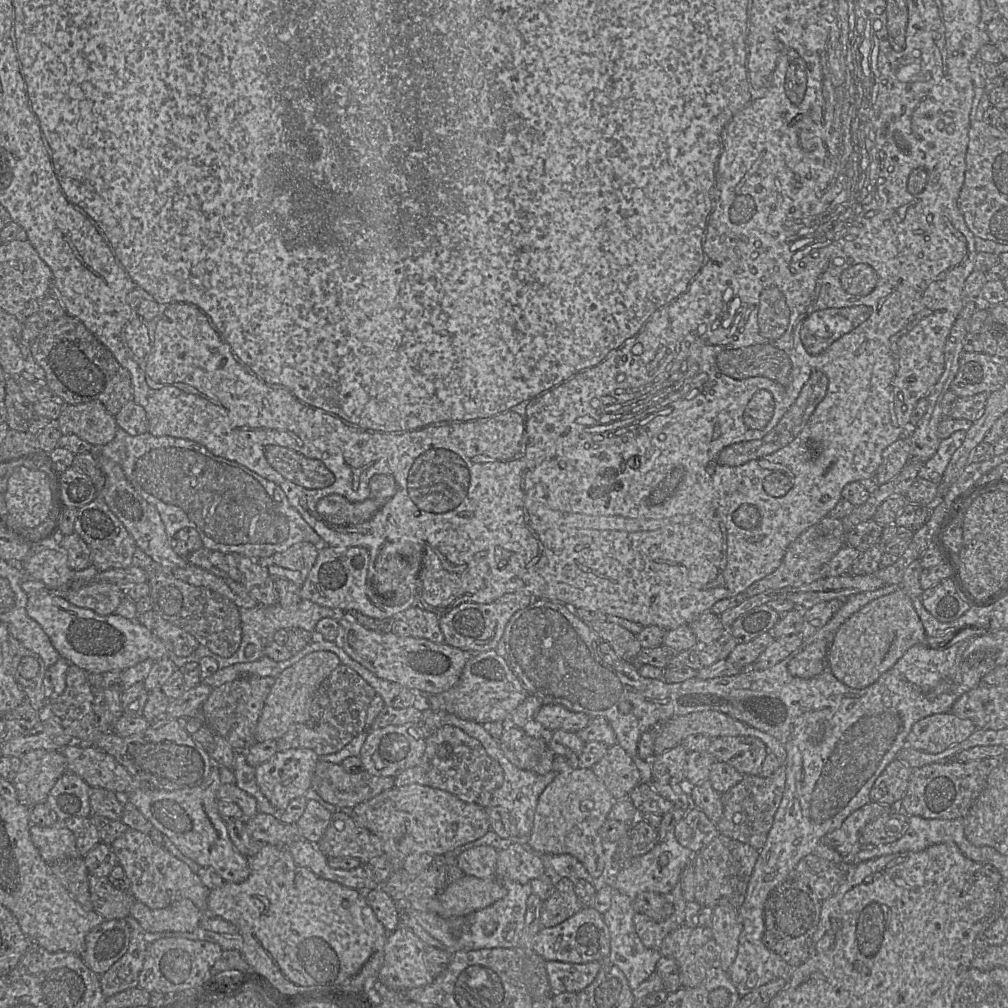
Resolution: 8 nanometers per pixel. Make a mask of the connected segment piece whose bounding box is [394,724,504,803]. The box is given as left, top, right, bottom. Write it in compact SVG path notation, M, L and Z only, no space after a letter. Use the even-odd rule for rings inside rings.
M445 724L426 739L426 749L421 762L394 778L394 787L419 784L447 791L468 803L476 803L482 793L493 793L501 787L503 781L502 767L487 754L477 739L455 726Z

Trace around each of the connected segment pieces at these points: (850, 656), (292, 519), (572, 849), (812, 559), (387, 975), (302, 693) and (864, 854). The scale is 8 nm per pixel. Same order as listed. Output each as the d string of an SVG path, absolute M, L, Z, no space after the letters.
M900 586L893 593L865 605L839 627L828 650L827 665L845 685L863 689L876 682L916 644L926 644L924 626L912 599Z
M118 426L114 439L95 449L119 464L135 491L156 507L170 538L182 528L194 528L202 539L203 547L227 554L237 553L255 561L284 552L298 543L311 543L318 548L322 545L320 536L289 504L280 486L238 462L212 454L198 442L173 436L155 436L149 431L130 435Z
M579 767L573 771L556 773L553 782L545 789L539 799L533 830L528 836L528 844L539 853L577 854L587 864L591 872L601 874L605 864L602 827L608 820L608 814L615 801L603 781L591 768Z
M826 516L818 523L808 528L787 548L780 566L771 574L756 581L745 590L747 598L762 593L768 589L784 587L800 587L827 577L827 571L832 558L846 543L846 530L842 519Z
M397 927L389 932L378 979L393 990L431 983L434 976L425 963L427 946L409 927Z
M315 651L307 654L275 678L256 727L256 743L277 741L291 725L307 723L310 720L310 706L316 691L340 663L339 657L333 652Z
M908 816L909 828L906 833L897 841L884 845L864 845L855 856L855 862L865 862L881 856L894 854L898 852L919 852L927 847L940 843L954 843L961 852L969 859L975 862L983 862L984 855L981 847L973 845L964 833L964 818L953 820L944 819L926 819L920 816Z

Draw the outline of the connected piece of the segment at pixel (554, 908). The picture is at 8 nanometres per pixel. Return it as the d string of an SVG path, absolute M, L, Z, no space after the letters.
M570 877L559 878L552 896L545 902L542 913L543 927L556 926L583 909L585 902L577 894L575 881Z

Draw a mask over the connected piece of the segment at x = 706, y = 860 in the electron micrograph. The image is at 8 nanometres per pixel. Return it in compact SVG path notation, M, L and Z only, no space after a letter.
M723 834L715 837L705 848L692 857L695 872L695 901L714 908L721 899L740 909L745 901L748 883L753 874L760 851Z

